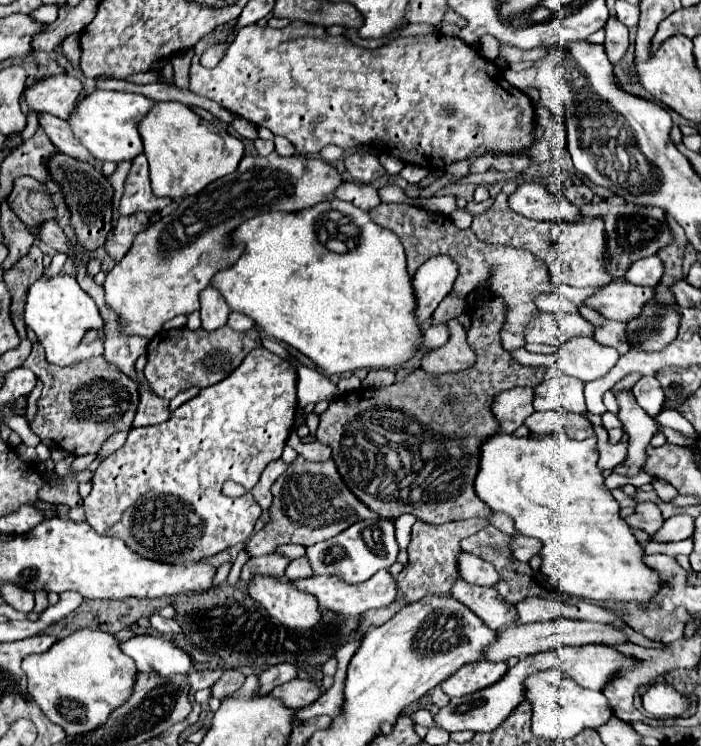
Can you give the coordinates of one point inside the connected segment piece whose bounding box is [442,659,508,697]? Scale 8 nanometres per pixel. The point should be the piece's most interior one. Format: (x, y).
(472, 677)

